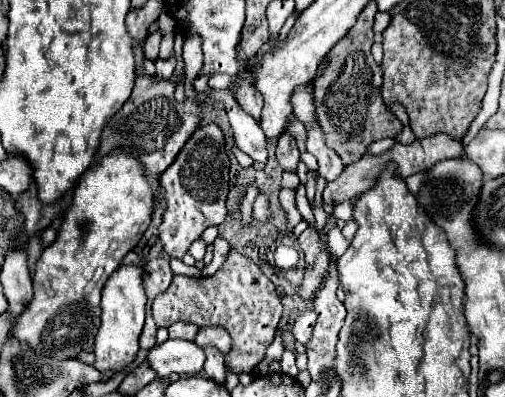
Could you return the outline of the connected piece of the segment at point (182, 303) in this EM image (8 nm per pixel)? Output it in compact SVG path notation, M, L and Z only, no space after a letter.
M230 249L226 261L212 277L182 277L174 275L164 295L158 295L152 303L152 315L158 327L170 327L176 321L188 321L200 327L220 325L232 337L232 349L224 355L226 365L236 373L252 371L264 359L268 345L274 341L274 333L282 315L280 297L272 281L260 271L260 267Z

